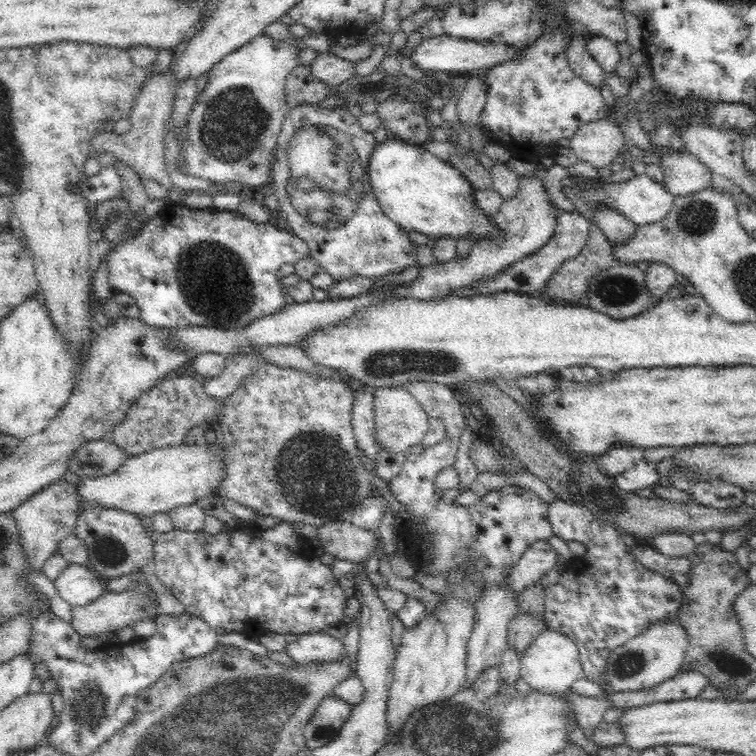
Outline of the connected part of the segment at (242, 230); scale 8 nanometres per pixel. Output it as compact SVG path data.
M180 202L165 206L158 214L152 216L150 220L143 225L133 237L118 245L114 251L110 252L108 281L112 290L117 293L126 294L134 299L135 305L139 308L141 321L148 326L157 326L158 328L174 328L185 326L211 326L216 328L235 329L242 328L258 317L263 317L279 310L282 310L289 304L289 299L284 295L284 291L278 287L278 270L282 265L296 265L309 256L308 244L295 234L292 234L287 227L277 226L270 222L256 223L237 211L218 210L216 207L207 207L203 210L192 210Z

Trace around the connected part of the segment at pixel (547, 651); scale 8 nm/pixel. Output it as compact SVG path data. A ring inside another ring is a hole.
M546 628L521 652L521 677L532 690L543 694L568 692L576 680L583 677L578 645L556 630Z

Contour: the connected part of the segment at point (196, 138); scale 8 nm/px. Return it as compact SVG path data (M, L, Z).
M265 32L251 38L244 46L229 52L210 67L207 85L198 91L176 140L180 146L175 164L178 171L192 178L211 182L213 188L221 188L228 182L242 185L264 186L271 180L274 154L281 143L281 128L290 106L286 103L286 80L299 65L300 49L294 43L274 39Z

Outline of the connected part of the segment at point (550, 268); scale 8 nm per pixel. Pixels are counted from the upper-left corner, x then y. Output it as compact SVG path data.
M577 216L560 217L557 226L552 233L550 241L535 254L524 258L521 262L516 262L506 270L506 273L498 277L487 279L480 287L474 287L482 296L492 295L494 293L514 292L520 295L535 295L548 282L548 278L556 272L556 269L562 265L562 262L580 255L580 252L590 241L591 223Z

